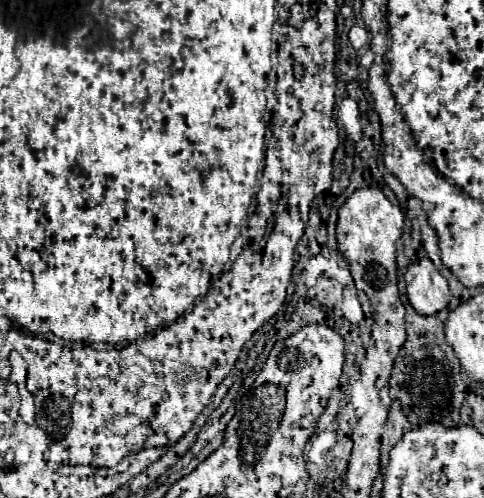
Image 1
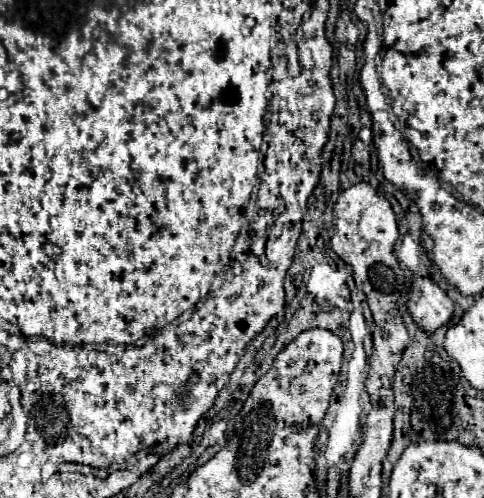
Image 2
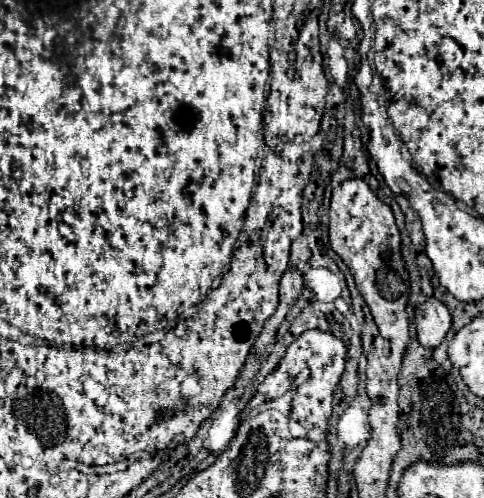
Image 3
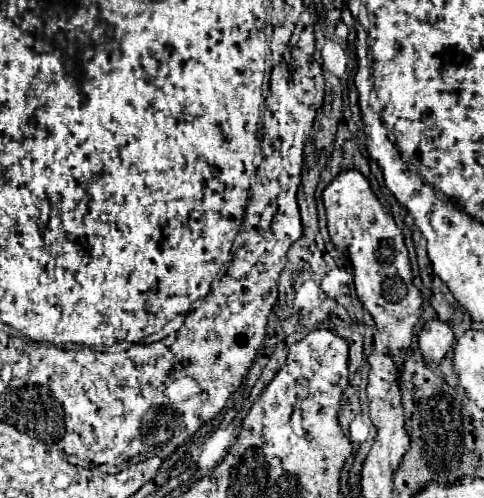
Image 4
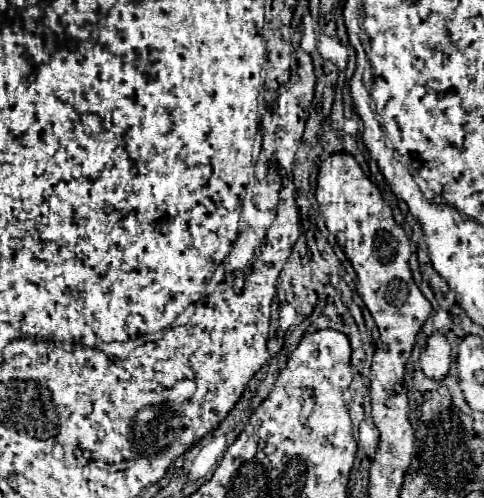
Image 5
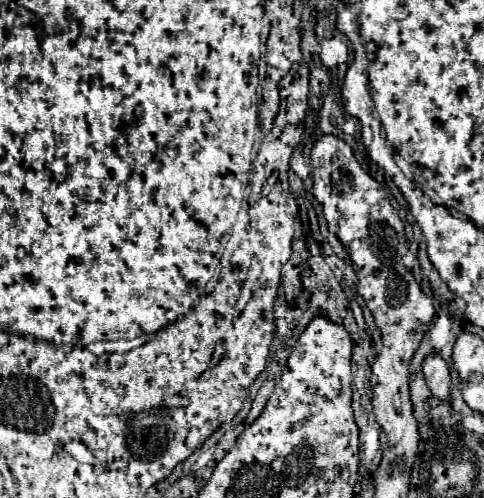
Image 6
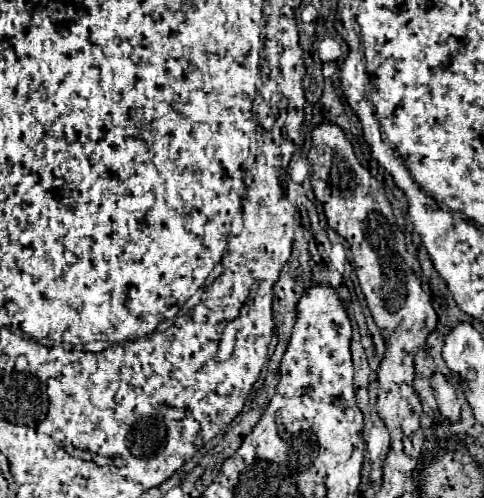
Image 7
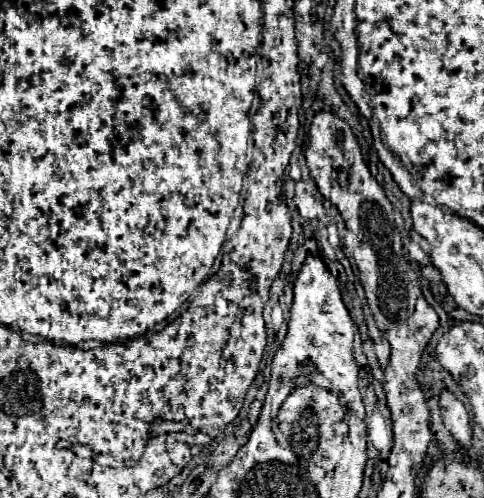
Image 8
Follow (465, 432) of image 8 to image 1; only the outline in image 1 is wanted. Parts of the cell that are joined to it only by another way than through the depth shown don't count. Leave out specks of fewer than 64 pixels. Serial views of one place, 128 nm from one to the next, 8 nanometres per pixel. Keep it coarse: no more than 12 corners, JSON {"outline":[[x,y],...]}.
{"outline":[[428,256],[404,274],[418,314],[434,316],[450,302],[448,282]]}

